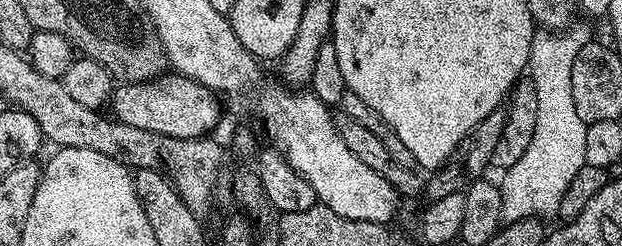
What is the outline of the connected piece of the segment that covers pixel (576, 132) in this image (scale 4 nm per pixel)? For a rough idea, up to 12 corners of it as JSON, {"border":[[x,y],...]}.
{"border":[[586,24],[535,31],[536,131],[505,169],[506,224],[553,217],[586,165],[572,62]]}

